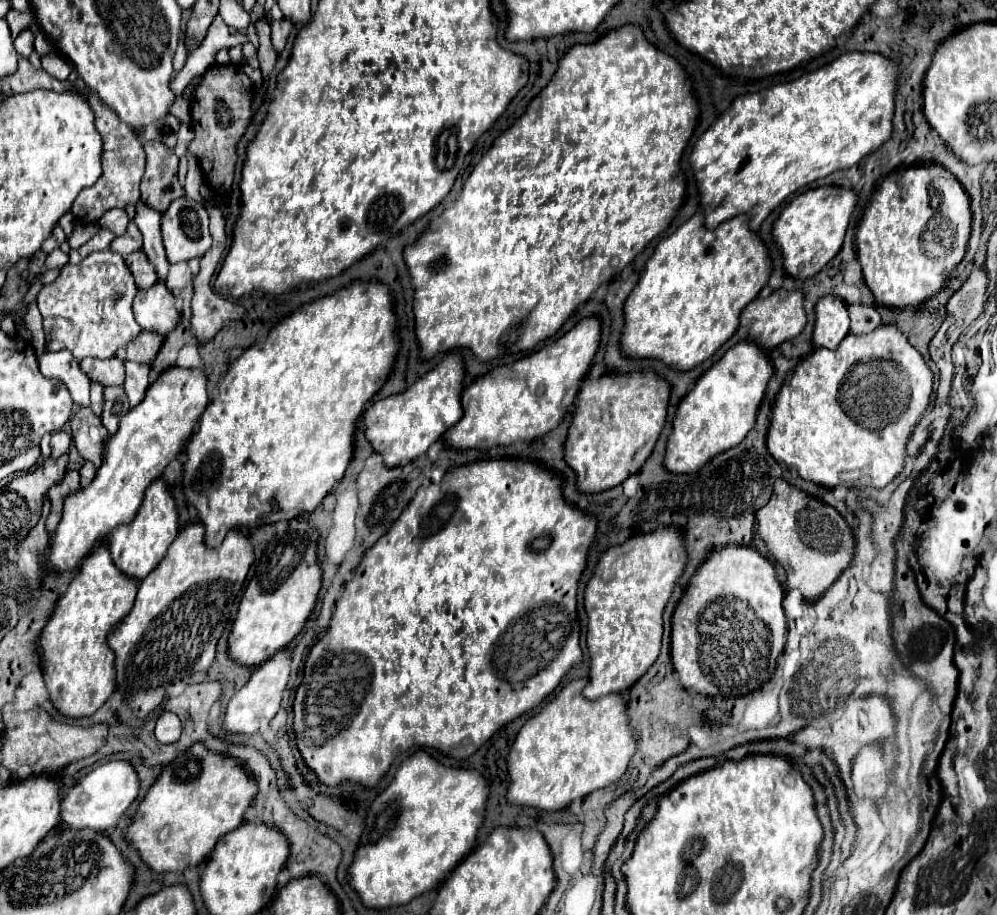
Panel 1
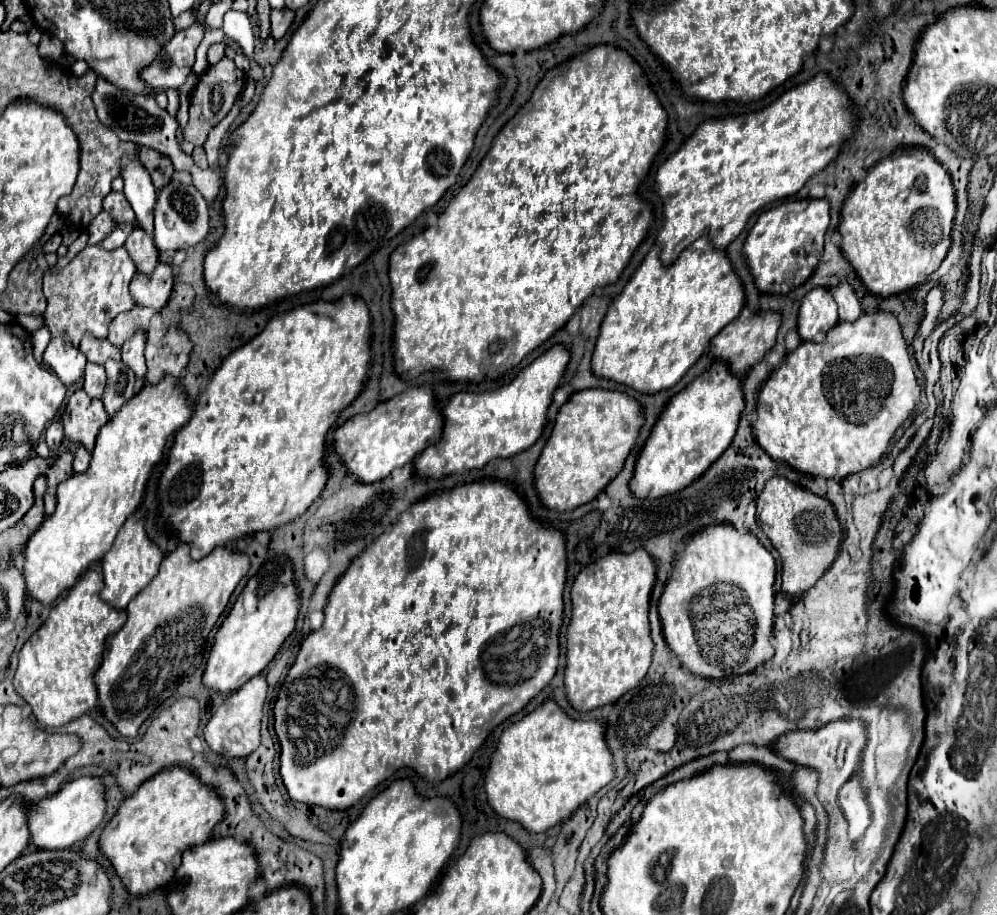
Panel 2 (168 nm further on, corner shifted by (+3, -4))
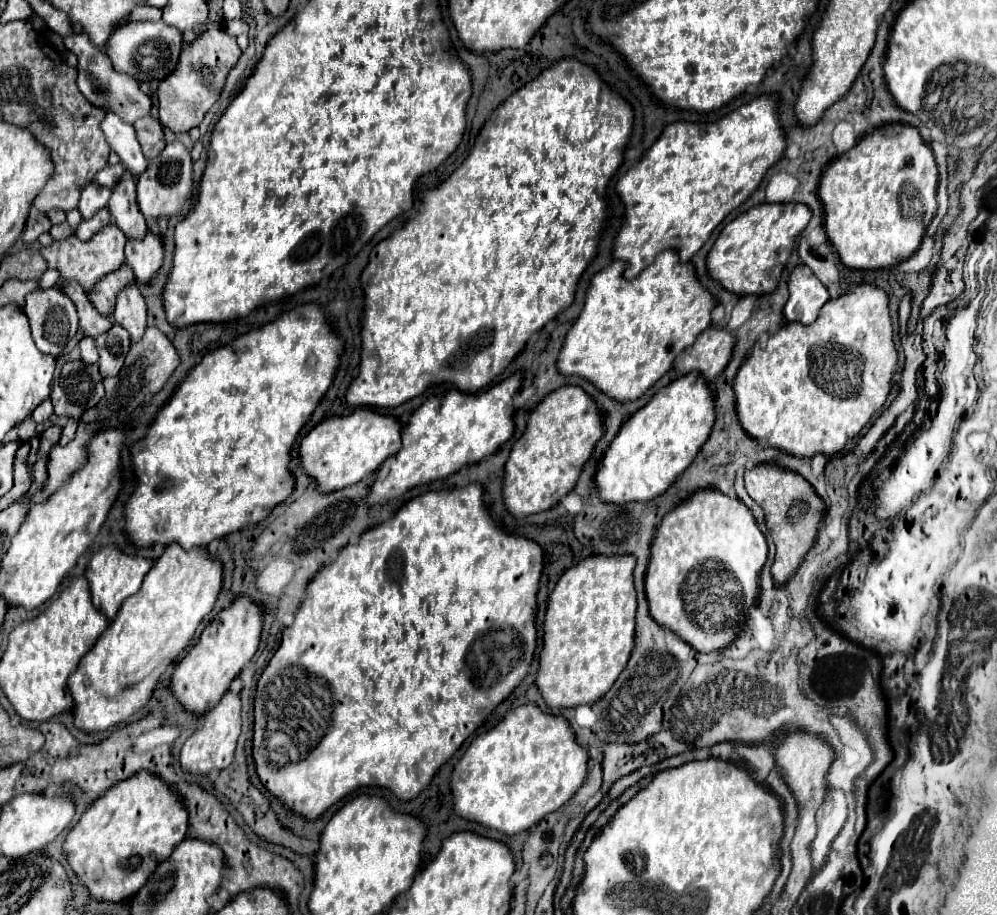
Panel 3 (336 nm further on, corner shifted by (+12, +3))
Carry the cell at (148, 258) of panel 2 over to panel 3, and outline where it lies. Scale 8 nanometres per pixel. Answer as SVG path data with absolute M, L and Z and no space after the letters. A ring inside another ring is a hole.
M123 173L121 181L113 189L109 199L109 211L113 223L125 233L127 239L137 239L147 235L147 221L137 209L137 193L135 193L135 179L129 173Z

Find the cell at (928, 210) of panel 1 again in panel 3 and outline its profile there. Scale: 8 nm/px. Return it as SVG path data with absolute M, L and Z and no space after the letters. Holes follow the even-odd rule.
M883 125L863 137L851 151L837 157L821 175L817 193L825 211L827 237L843 265L861 271L879 271L909 259L919 249L925 229L937 213L937 185L939 173L933 151L921 139L919 131L909 125Z

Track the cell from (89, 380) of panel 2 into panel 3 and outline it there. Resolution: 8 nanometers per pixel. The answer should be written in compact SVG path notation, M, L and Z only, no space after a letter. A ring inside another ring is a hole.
M83 339L79 343L79 349L81 349L81 361L85 361L85 365L95 365L99 361L99 353L93 339Z

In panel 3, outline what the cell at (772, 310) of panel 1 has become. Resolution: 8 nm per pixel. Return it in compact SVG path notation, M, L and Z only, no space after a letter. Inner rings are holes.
M707 327L695 339L693 347L687 347L677 359L675 369L679 373L701 371L707 381L715 379L731 361L735 349L735 337L725 327Z

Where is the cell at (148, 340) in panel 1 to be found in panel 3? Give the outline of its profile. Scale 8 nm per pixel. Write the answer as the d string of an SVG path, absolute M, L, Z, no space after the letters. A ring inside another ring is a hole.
M123 265L123 269L103 277L93 293L89 293L89 301L95 305L95 309L101 313L101 315L107 315L111 317L113 313L113 305L117 303L117 293L121 293L121 289L129 287L129 285L135 285L135 277L133 277L133 271L129 267Z

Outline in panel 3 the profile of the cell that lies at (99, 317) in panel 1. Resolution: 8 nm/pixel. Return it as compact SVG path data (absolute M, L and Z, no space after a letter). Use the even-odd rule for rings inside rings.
M107 225L105 229L101 229L101 233L97 233L93 239L89 241L81 241L75 235L63 239L63 241L53 241L53 245L49 247L41 247L41 255L47 261L47 267L53 267L59 271L59 281L69 283L69 281L77 281L85 293L89 293L93 289L93 285L97 285L97 281L117 269L123 267L125 263L125 235L115 227L115 225Z

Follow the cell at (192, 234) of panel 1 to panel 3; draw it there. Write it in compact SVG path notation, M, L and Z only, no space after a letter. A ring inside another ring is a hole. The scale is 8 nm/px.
M169 143L157 159L149 161L147 171L137 181L137 203L147 219L169 219L193 205L193 163L183 143Z

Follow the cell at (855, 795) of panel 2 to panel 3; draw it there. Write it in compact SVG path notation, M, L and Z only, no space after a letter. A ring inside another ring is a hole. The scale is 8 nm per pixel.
M829 789L825 793L825 799L823 799L819 811L817 811L819 831L817 831L817 837L811 845L815 871L819 871L823 867L833 839L837 837L837 833L843 829L843 825L847 821L847 813L849 813L849 807L847 807L845 793L841 793L839 789Z

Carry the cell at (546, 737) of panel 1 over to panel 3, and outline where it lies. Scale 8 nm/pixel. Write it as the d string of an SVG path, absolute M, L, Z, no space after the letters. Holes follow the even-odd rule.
M525 703L511 709L491 731L479 735L451 775L451 791L455 795L455 813L483 823L507 835L517 835L535 827L547 813L563 807L589 773L589 751L577 743L577 737L563 715L547 715L535 703Z

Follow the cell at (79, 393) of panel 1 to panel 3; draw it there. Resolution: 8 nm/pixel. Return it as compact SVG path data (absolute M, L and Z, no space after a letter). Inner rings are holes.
M61 289L29 293L25 315L29 317L33 341L43 353L61 353L61 347L77 333L75 305Z

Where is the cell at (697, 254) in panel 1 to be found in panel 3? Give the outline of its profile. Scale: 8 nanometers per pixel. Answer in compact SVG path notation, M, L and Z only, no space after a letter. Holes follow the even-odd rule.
M675 249L663 251L657 261L633 281L625 281L621 277L623 271L625 265L621 265L621 261L613 261L607 269L593 277L585 307L567 333L565 345L557 359L557 367L563 375L579 375L589 379L603 393L617 401L633 401L639 399L651 385L655 385L673 367L675 357L685 347L689 347L703 329L711 325L711 311L719 301L701 285L695 273L695 265L691 261L679 261L679 251Z

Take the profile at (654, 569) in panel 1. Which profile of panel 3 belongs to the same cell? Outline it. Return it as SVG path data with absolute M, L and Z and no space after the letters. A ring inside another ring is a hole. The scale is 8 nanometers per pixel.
M591 555L567 569L547 601L545 635L537 687L549 707L591 705L601 699L625 669L635 639L633 557Z

